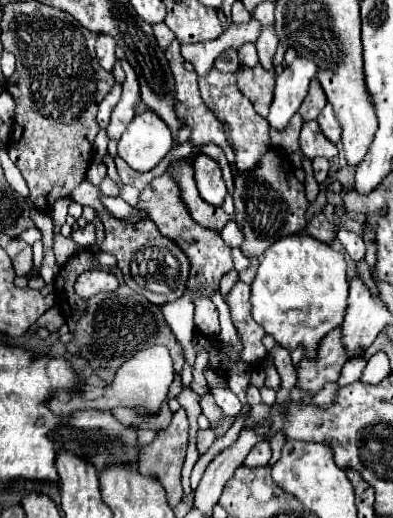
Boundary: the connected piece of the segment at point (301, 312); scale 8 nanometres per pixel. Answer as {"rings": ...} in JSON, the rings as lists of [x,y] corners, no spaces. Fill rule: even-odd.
{"rings":[[[289,235],[263,253],[259,271],[251,283],[251,317],[277,345],[289,351],[303,345],[305,357],[315,361],[321,339],[341,325],[347,297],[349,283],[343,253],[309,235]]]}

